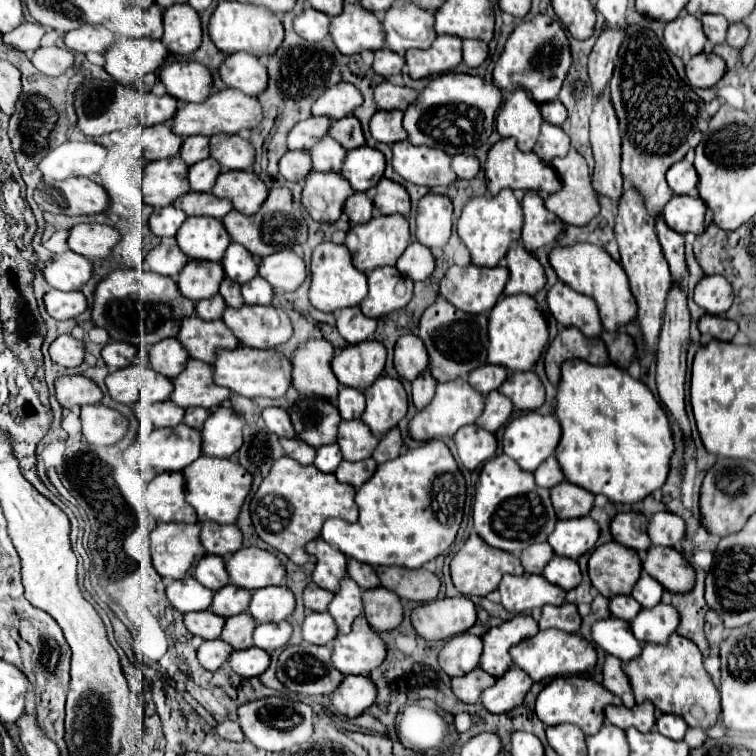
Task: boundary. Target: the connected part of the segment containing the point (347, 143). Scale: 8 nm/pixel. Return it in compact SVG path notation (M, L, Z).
M346 116L342 120L334 120L328 136L332 136L336 142L340 142L346 150L354 150L354 148L364 146L362 126L356 116Z

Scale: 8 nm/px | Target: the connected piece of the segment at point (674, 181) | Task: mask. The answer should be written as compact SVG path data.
M680 160L666 172L666 180L674 194L690 194L698 184L698 174L688 160Z

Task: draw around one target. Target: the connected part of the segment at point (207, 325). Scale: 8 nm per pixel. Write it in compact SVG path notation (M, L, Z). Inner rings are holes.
M198 316L184 318L178 340L184 344L190 358L196 358L208 364L216 360L218 348L234 350L240 344L238 338L228 330L228 326L224 326L222 320L206 322Z

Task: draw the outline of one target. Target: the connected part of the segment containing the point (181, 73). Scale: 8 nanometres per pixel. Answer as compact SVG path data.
M174 62L160 70L170 96L182 102L204 102L212 92L212 74L200 62Z

